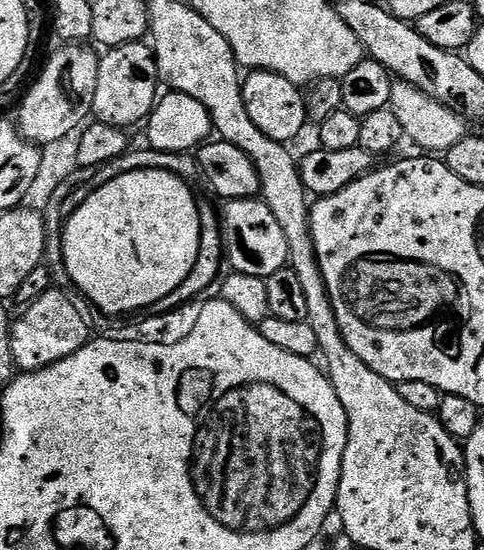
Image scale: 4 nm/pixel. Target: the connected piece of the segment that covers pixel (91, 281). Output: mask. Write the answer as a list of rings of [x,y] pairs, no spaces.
[[[140,170],[128,172],[112,180],[110,184],[105,184],[98,191],[94,191],[69,217],[65,219],[66,227],[60,230],[62,240],[62,259],[66,265],[67,279],[82,289],[82,294],[94,306],[99,306],[106,314],[130,314],[133,310],[146,312],[150,305],[163,300],[169,293],[180,287],[185,277],[192,272],[193,265],[196,264],[197,254],[204,245],[202,239],[202,214],[198,211],[198,202],[194,199],[194,194],[190,191],[191,183],[185,178],[178,177],[168,170]]]

